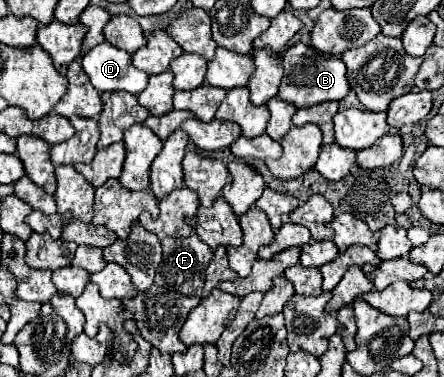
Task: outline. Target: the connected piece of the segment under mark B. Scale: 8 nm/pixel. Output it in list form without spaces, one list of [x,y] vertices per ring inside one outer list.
[[[296,43],[284,53],[282,65],[284,65],[284,75],[282,75],[278,97],[284,99],[286,103],[292,103],[298,109],[310,107],[316,103],[324,103],[324,101],[340,101],[350,91],[350,85],[346,81],[344,61],[338,57],[324,59],[320,53],[316,53],[312,47],[304,43]]]

